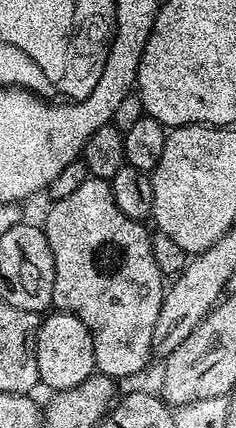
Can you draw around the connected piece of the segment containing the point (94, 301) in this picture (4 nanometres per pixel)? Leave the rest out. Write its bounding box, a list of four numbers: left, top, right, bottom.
[42,177,166,381]

